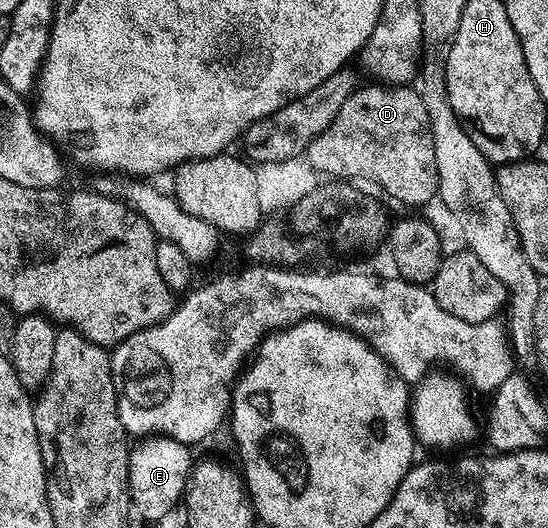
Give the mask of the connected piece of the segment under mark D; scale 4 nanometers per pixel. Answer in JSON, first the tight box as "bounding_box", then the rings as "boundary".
{"bounding_box":[306,83,438,205],"boundary":[[[368,83],[370,85],[357,87],[353,90],[346,103],[338,110],[338,115],[335,116],[334,121],[320,135],[318,135],[312,142],[310,142],[306,152],[307,159],[317,174],[326,176],[328,179],[352,179],[348,177],[361,177],[364,181],[373,181],[376,185],[381,185],[390,196],[396,201],[401,201],[404,205],[424,205],[428,200],[435,198],[438,193],[438,167],[434,163],[434,139],[432,138],[432,124],[430,118],[426,116],[426,106],[423,105],[422,99],[418,99],[415,89],[411,87],[381,87],[376,83]]]}

